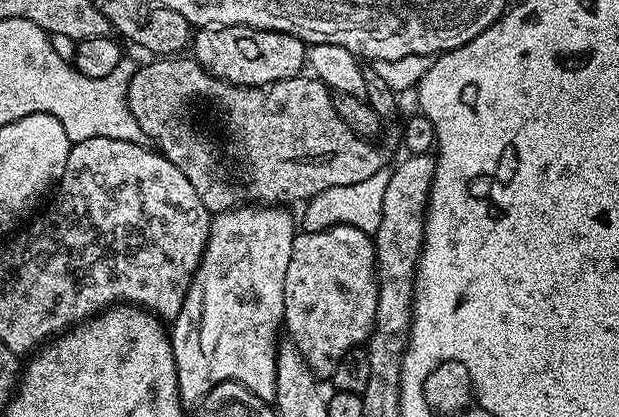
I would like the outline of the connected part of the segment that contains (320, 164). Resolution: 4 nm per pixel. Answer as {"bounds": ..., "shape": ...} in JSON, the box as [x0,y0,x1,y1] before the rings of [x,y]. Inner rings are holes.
{"bounds":[126,57,387,213],"shape":[[[158,57],[150,61],[154,63],[146,63],[143,67],[141,64],[135,70],[132,81],[128,85],[126,100],[128,101],[128,109],[132,113],[136,125],[140,125],[143,136],[147,140],[151,139],[149,142],[163,155],[166,155],[168,161],[172,161],[172,165],[176,165],[176,169],[180,169],[180,173],[184,173],[184,177],[188,177],[192,189],[196,189],[200,201],[204,201],[204,205],[211,213],[231,211],[239,205],[291,205],[290,203],[298,202],[301,204],[303,201],[308,201],[313,195],[324,193],[324,189],[329,187],[356,185],[356,181],[364,181],[366,178],[372,177],[372,173],[381,171],[387,166],[385,153],[380,148],[374,147],[378,145],[360,138],[356,133],[352,133],[352,129],[348,129],[348,125],[344,125],[344,121],[340,121],[340,117],[334,108],[332,92],[319,79],[295,77],[281,79],[263,87],[241,87],[240,85],[232,85],[223,79],[218,79],[214,75],[209,75],[198,64],[198,60],[193,57],[182,58],[186,57]]]}

